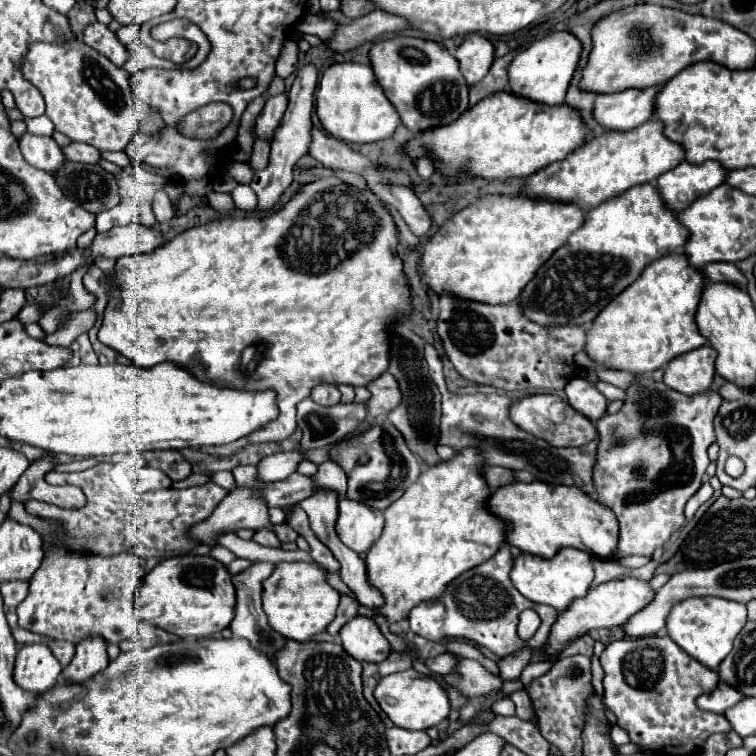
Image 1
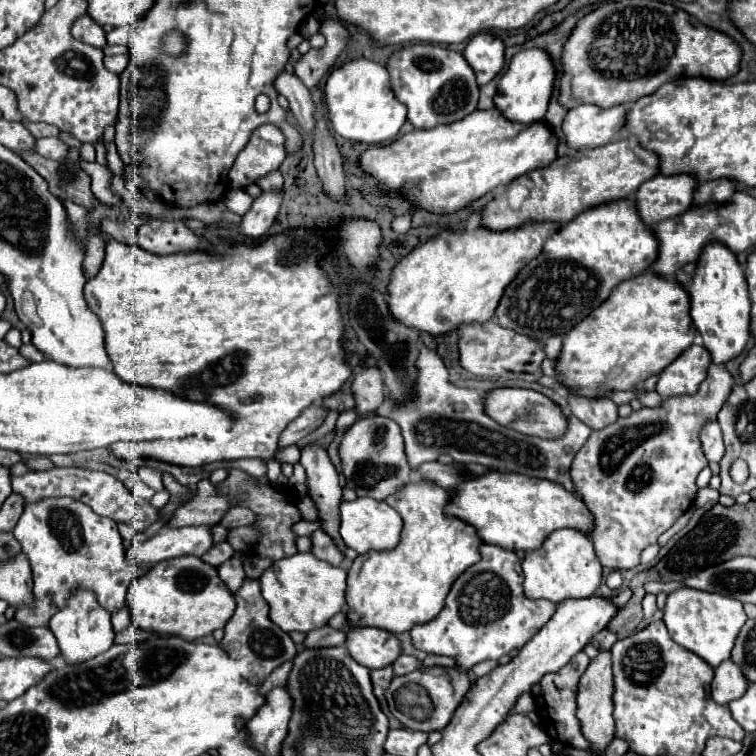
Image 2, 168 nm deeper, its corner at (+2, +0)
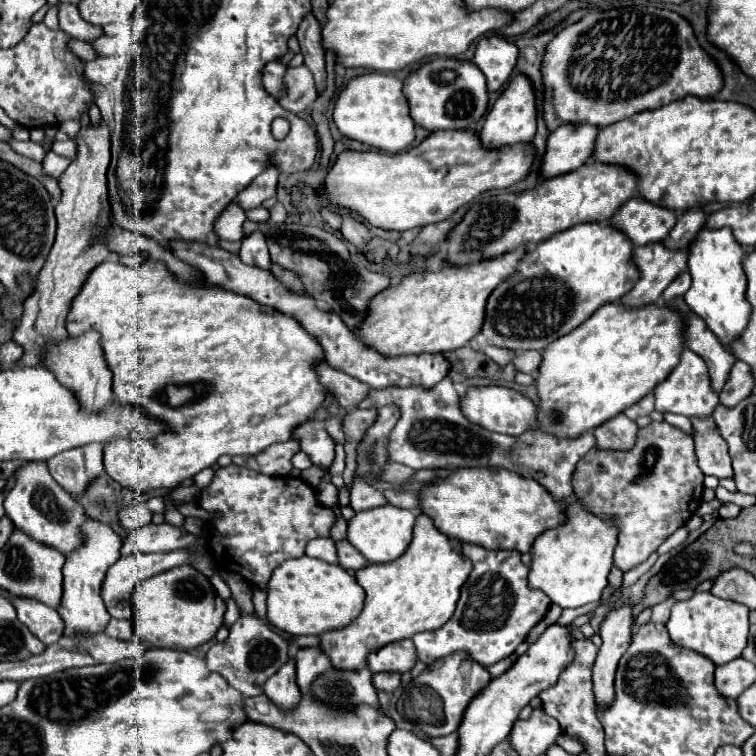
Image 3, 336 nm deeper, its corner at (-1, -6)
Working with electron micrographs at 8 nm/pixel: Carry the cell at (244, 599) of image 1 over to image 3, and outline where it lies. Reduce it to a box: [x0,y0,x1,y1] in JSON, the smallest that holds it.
[206,614,290,696]

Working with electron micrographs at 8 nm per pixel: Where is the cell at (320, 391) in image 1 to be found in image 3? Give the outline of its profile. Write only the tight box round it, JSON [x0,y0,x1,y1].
[232,438,300,476]

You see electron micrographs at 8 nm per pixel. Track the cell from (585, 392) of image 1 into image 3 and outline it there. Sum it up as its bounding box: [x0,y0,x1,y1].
[592,414,638,450]

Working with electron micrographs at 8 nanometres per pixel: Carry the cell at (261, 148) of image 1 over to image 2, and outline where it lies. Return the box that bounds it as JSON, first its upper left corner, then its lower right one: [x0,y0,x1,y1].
[257,170,283,192]

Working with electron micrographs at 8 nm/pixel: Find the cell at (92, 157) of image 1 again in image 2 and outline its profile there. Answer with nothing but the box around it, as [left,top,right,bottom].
[35,138,67,160]

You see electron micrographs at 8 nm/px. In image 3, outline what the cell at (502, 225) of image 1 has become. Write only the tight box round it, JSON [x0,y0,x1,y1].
[358,246,526,356]

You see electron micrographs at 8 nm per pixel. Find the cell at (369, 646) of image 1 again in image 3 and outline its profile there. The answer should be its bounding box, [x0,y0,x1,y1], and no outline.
[366,640,416,674]

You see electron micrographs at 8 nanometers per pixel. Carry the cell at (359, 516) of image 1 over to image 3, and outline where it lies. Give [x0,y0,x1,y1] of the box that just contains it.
[346,504,416,562]

